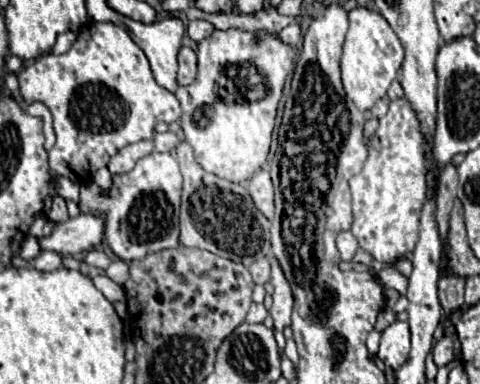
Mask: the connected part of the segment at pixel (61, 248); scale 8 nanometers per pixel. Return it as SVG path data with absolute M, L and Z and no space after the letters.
M78 215L64 223L56 223L48 237L40 237L42 251L56 251L60 255L76 255L102 243L104 217Z

